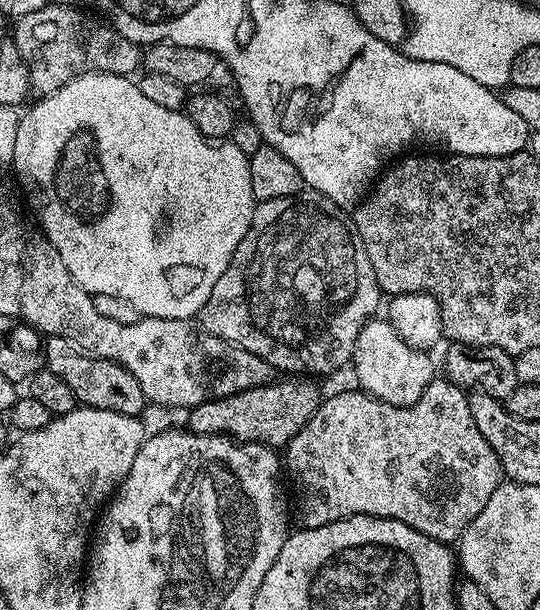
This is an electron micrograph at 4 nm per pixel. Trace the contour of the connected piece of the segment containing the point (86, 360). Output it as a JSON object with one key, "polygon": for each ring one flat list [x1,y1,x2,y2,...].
{"polygon":[[49,336,44,343,45,370,56,373,60,381,65,381,68,389,78,398,79,404,92,409,108,409,112,413,141,416,142,410,148,407,144,389,140,389,140,381,128,373,119,363,107,359,97,359,85,351,79,351,73,343,64,337]]}

